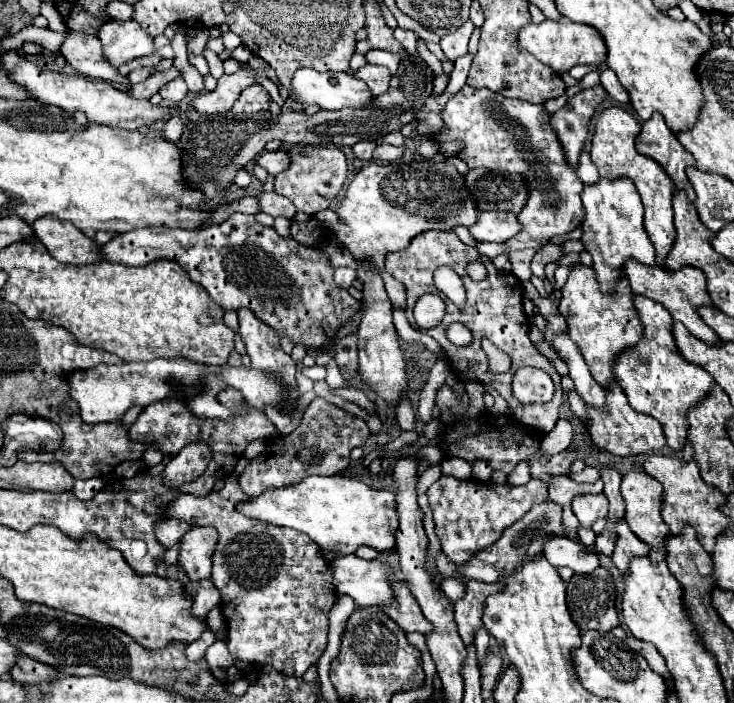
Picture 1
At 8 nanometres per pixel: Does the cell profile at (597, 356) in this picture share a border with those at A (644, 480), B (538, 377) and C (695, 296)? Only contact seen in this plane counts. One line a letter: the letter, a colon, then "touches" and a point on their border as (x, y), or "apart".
A: apart
B: apart
C: touches (628, 283)

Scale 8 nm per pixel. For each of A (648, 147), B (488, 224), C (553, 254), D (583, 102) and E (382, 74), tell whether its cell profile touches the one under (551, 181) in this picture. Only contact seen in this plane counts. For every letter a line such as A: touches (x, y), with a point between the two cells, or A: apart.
A: apart
B: touches (509, 238)
C: touches (544, 245)
D: touches (560, 144)
E: apart

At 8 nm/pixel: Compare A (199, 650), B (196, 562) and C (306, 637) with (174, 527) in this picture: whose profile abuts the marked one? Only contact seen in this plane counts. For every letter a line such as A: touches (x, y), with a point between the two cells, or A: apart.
A: apart
B: touches (185, 534)
C: touches (178, 518)

